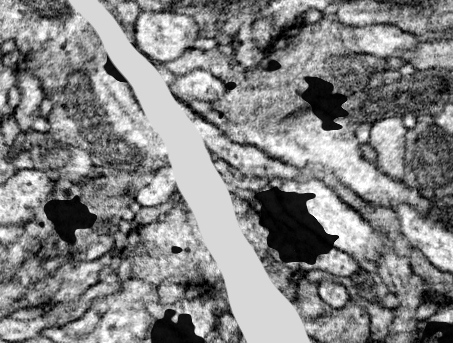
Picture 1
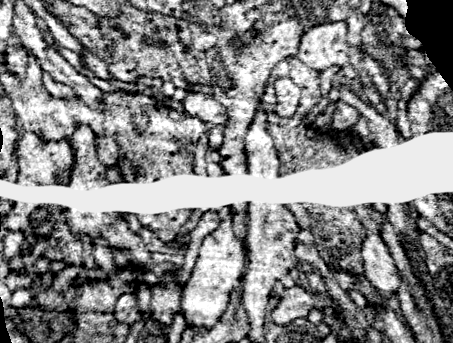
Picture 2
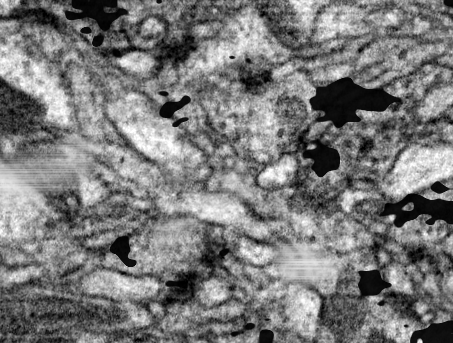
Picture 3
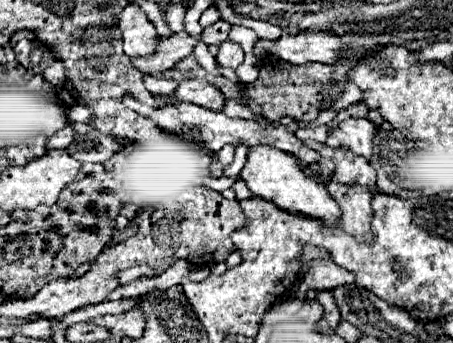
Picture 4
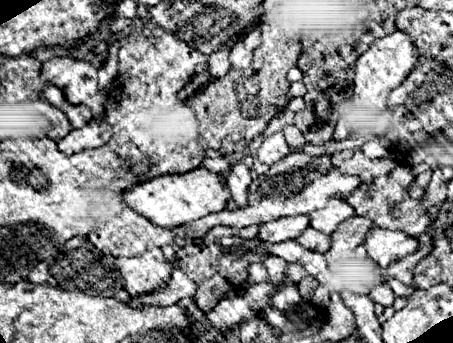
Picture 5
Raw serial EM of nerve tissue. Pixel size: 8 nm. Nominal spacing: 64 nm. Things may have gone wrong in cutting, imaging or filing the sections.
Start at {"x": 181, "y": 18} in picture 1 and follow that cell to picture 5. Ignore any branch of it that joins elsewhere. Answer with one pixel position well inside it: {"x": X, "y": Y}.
{"x": 382, "y": 247}

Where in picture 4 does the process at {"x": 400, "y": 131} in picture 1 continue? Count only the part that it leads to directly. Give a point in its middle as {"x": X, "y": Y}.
{"x": 357, "y": 134}

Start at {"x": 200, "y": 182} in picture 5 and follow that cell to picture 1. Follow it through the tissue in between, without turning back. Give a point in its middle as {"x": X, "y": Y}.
{"x": 317, "y": 211}

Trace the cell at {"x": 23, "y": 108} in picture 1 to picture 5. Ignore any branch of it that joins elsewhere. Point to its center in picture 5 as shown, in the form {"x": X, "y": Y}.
{"x": 422, "y": 172}

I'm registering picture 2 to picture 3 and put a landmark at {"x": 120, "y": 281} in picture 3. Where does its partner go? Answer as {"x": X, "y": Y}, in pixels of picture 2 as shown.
{"x": 370, "y": 245}

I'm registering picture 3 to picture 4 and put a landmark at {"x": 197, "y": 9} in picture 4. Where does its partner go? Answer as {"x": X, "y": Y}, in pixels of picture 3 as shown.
{"x": 246, "y": 335}

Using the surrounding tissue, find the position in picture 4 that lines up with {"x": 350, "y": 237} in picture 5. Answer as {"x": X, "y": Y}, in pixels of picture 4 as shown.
{"x": 154, "y": 52}

